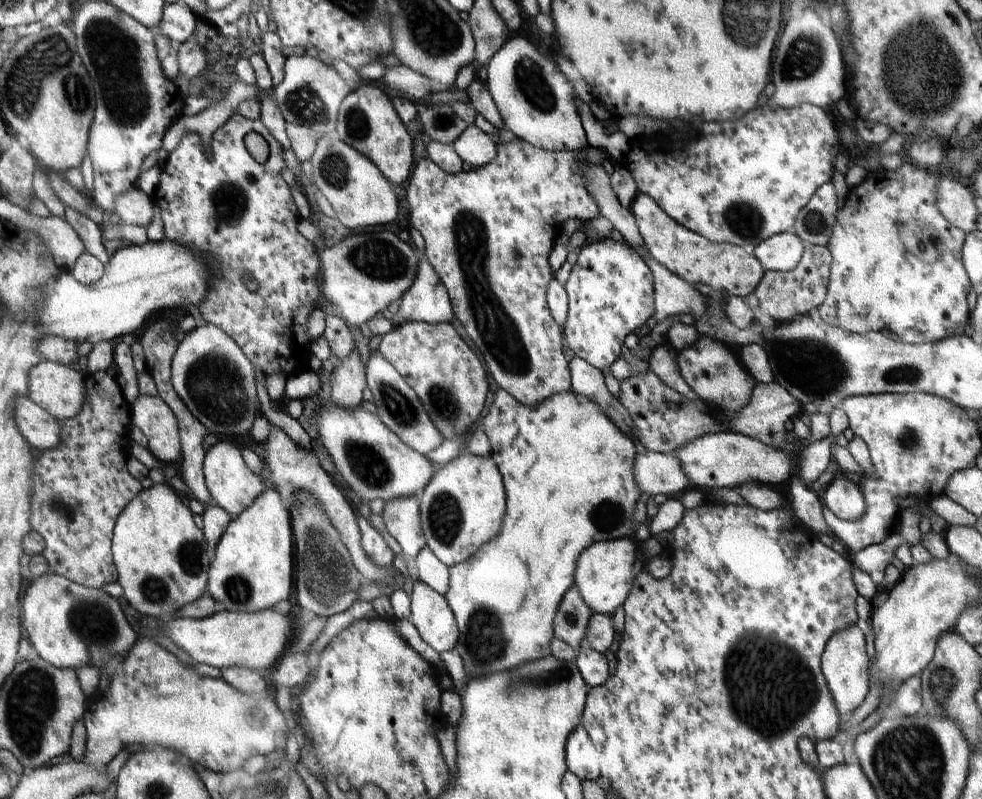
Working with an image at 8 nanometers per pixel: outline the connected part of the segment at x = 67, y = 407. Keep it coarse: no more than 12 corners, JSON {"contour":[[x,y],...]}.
{"contour":[[42,361],[28,397],[58,421],[82,410],[86,374]]}

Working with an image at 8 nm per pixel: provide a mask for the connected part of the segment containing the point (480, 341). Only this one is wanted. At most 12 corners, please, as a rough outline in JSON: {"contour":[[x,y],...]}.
{"contour":[[587,148],[416,162],[412,228],[492,380],[571,389],[546,302]]}

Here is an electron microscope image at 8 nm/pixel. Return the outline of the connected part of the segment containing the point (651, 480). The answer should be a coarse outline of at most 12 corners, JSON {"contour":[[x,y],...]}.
{"contour":[[638,444],[640,492],[674,498],[693,489],[678,457]]}

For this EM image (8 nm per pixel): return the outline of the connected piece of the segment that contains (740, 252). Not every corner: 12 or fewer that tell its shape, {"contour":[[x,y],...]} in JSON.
{"contour":[[637,192],[628,207],[647,252],[707,292],[747,297],[765,268]]}

